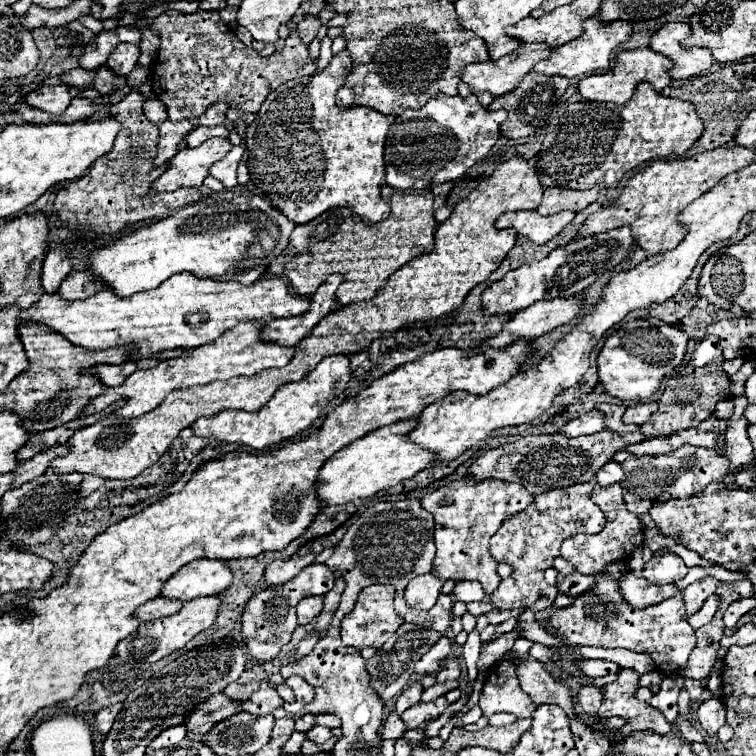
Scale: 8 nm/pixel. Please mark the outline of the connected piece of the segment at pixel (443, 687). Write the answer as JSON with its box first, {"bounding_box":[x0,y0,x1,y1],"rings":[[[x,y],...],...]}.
{"bounding_box":[421,680,459,700],"rings":[[[453,680],[453,682],[445,682],[445,684],[433,684],[433,686],[429,686],[425,692],[423,692],[423,696],[421,696],[421,700],[433,700],[433,698],[437,698],[437,696],[441,696],[441,694],[445,694],[445,692],[449,692],[449,690],[453,690],[453,688],[459,688],[459,680]]]}

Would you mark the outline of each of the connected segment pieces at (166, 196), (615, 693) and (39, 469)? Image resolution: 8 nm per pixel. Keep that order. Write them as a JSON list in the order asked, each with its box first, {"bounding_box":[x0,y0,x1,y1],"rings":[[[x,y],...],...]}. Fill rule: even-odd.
[{"bounding_box":[55,90,201,234],"rings":[[[131,90],[121,102],[111,106],[111,116],[121,122],[121,132],[115,138],[113,150],[99,158],[83,178],[67,182],[57,192],[55,210],[59,212],[59,218],[69,224],[69,228],[93,228],[101,234],[117,234],[125,226],[161,220],[169,216],[171,210],[201,200],[201,192],[197,188],[179,188],[175,192],[163,192],[159,196],[145,196],[145,192],[167,166],[153,166],[159,132],[157,126],[145,118],[143,102],[145,98],[137,90]]]},{"bounding_box":[599,670,671,742],"rings":[[[619,670],[619,678],[613,684],[603,686],[603,704],[599,708],[599,716],[611,718],[611,716],[623,716],[627,718],[627,724],[617,730],[615,742],[625,738],[627,734],[635,730],[653,730],[659,734],[669,734],[671,724],[663,718],[663,714],[645,702],[635,698],[639,674],[633,670]]]},{"bounding_box":[11,444,69,488],"rings":[[[65,444],[55,446],[55,448],[45,448],[43,452],[35,454],[33,458],[25,460],[23,464],[19,464],[19,468],[15,470],[15,480],[11,482],[11,488],[19,488],[21,484],[31,482],[33,478],[41,476],[41,474],[47,470],[49,462],[51,462],[53,458],[57,458],[57,456],[65,456],[67,450],[69,450],[69,448],[67,448]]]}]

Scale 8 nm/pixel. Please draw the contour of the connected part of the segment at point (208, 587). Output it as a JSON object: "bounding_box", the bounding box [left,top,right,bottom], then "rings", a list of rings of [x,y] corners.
{"bounding_box":[161,560,233,600],"rings":[[[193,560],[185,564],[167,584],[163,584],[161,598],[193,600],[199,596],[217,596],[229,588],[233,574],[223,560]]]}

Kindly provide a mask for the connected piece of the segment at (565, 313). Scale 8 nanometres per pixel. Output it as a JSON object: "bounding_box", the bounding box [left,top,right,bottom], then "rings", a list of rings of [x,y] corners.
{"bounding_box":[479,298,583,350],"rings":[[[555,298],[555,300],[543,300],[535,302],[531,308],[523,308],[523,312],[515,312],[509,316],[509,320],[503,324],[499,334],[489,336],[479,350],[487,348],[507,348],[517,340],[535,340],[557,326],[563,326],[571,322],[579,312],[583,310],[581,298]]]}

